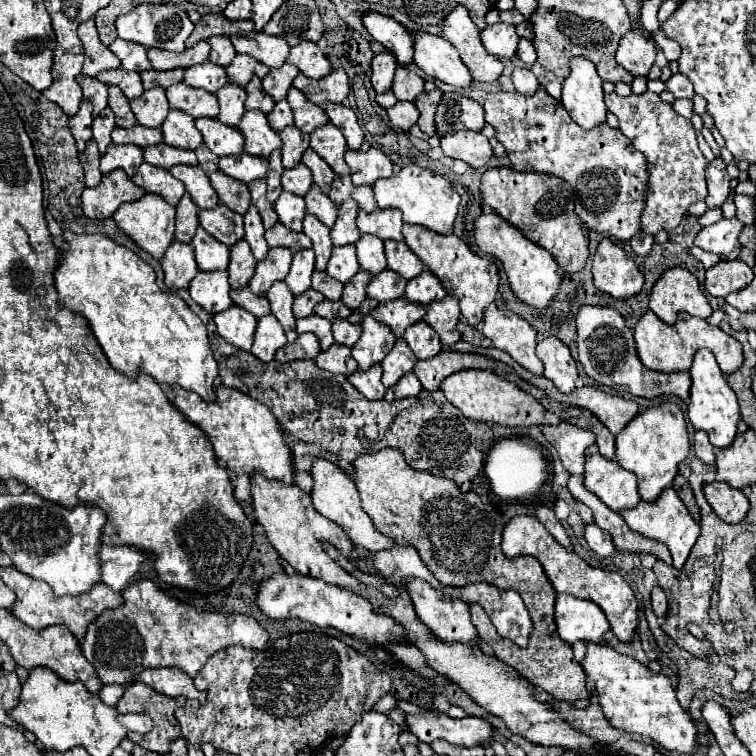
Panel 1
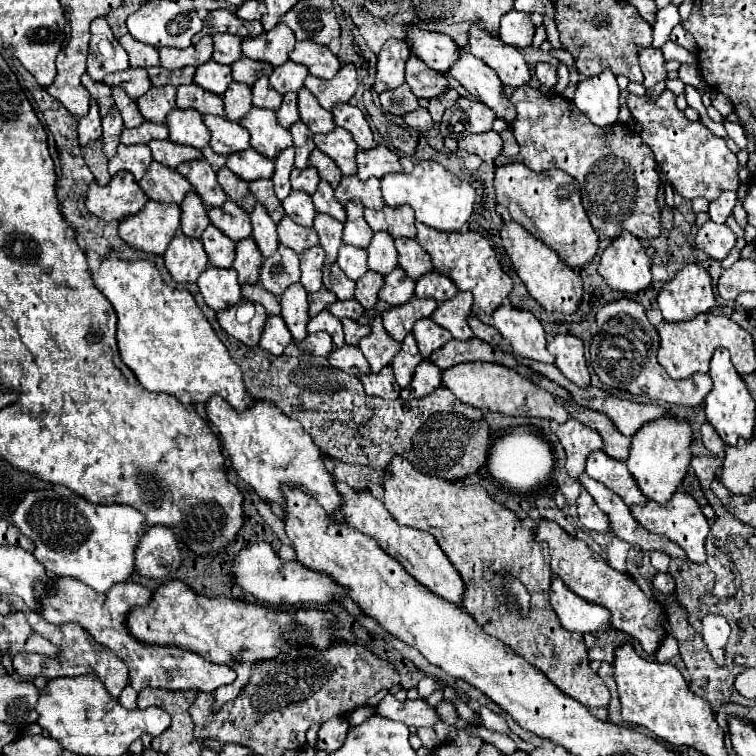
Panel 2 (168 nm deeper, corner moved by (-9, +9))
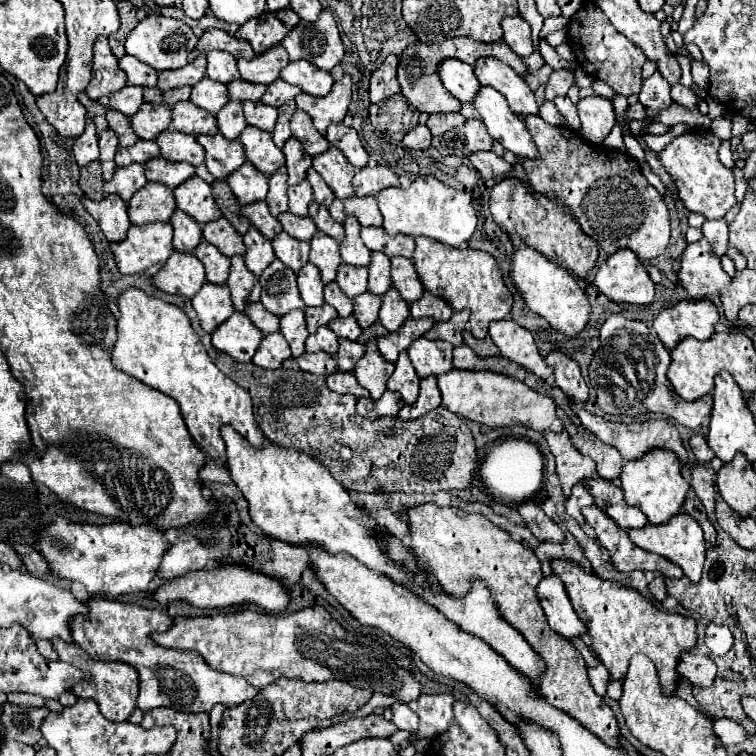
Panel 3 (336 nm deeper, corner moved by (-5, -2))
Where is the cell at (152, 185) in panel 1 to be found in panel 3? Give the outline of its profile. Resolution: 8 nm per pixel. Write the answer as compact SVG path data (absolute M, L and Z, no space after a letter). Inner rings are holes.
M147 182L129 200L129 216L133 224L169 222L175 208L177 208L177 202L175 202L173 190L157 182Z

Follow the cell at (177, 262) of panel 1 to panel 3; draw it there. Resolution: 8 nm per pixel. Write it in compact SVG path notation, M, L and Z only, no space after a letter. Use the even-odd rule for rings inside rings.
M173 250L165 266L153 276L153 284L167 294L193 298L205 284L205 268L195 254L181 254L179 250Z

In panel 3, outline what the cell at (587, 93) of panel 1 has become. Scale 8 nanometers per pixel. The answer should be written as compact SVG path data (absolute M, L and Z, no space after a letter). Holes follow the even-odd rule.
M589 96L577 104L581 118L581 132L591 144L601 144L615 124L615 112L609 98Z

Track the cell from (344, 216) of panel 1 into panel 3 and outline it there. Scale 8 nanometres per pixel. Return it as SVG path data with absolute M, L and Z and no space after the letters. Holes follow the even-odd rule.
M349 216L345 222L345 240L341 242L341 260L351 266L367 266L371 250L365 248L363 240L359 238L359 222L355 216Z

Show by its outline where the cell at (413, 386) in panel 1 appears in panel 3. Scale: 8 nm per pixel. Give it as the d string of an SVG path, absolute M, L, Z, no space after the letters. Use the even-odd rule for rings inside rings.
M427 376L421 380L421 388L419 388L419 398L411 404L411 406L403 406L399 410L399 418L409 420L409 418L419 418L421 414L427 414L431 410L435 410L441 404L441 392L437 388L437 378L435 376Z

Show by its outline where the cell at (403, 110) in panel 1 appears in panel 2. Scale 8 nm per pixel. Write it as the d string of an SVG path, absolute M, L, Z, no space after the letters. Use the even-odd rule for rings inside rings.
M419 107L419 109L413 111L413 113L407 113L407 115L403 117L403 121L405 121L411 129L415 129L415 131L419 131L419 133L425 133L425 131L429 131L429 129L435 125L433 119L431 119L431 115L429 115L429 111L423 109L423 107Z

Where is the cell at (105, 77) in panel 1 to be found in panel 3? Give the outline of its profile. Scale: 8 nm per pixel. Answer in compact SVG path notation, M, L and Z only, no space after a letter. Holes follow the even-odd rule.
M125 86L109 96L103 96L99 102L105 108L113 108L113 110L123 112L125 116L133 116L139 110L139 106L143 104L143 88Z

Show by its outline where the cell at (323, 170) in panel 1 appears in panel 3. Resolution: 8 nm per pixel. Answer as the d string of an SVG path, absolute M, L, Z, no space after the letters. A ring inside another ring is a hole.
M309 168L309 170L307 170L307 180L309 180L309 182L311 182L311 186L313 186L315 200L317 200L319 204L323 204L325 208L329 208L329 206L331 206L331 202L335 200L335 194L333 194L333 190L325 184L325 180L321 180L319 172L317 172L317 170L313 170L313 168Z

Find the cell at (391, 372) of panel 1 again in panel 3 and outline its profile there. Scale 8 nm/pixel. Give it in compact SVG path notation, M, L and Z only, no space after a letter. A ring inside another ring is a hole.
M403 350L395 362L395 372L391 374L387 388L393 392L399 392L405 404L413 404L419 394L419 376L409 360L407 350Z

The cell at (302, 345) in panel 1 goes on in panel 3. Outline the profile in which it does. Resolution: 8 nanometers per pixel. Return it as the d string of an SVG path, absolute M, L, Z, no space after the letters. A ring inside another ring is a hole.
M305 352L303 356L297 358L297 364L301 370L313 372L317 376L327 376L333 374L333 370L337 370L335 358L325 352Z

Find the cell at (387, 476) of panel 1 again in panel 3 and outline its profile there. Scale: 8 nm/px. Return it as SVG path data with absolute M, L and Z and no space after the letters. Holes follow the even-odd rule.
M429 502L405 508L405 518L415 556L425 560L429 574L437 578L437 582L449 596L465 596L473 586L473 580L481 580L487 584L499 614L505 616L503 620L519 630L521 636L531 644L531 648L543 658L545 670L539 674L539 686L547 702L573 716L607 746L619 746L617 720L605 700L597 696L591 688L583 656L567 638L553 632L545 620L545 612L535 590L537 584L543 580L541 562L535 552L523 542L513 540L509 532L495 526L483 514L469 514L459 508L437 506Z

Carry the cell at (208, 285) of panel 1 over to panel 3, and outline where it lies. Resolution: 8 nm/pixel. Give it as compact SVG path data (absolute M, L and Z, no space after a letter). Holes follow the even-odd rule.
M205 282L201 290L193 296L193 308L205 332L213 332L235 312L227 284L211 284L211 282Z

